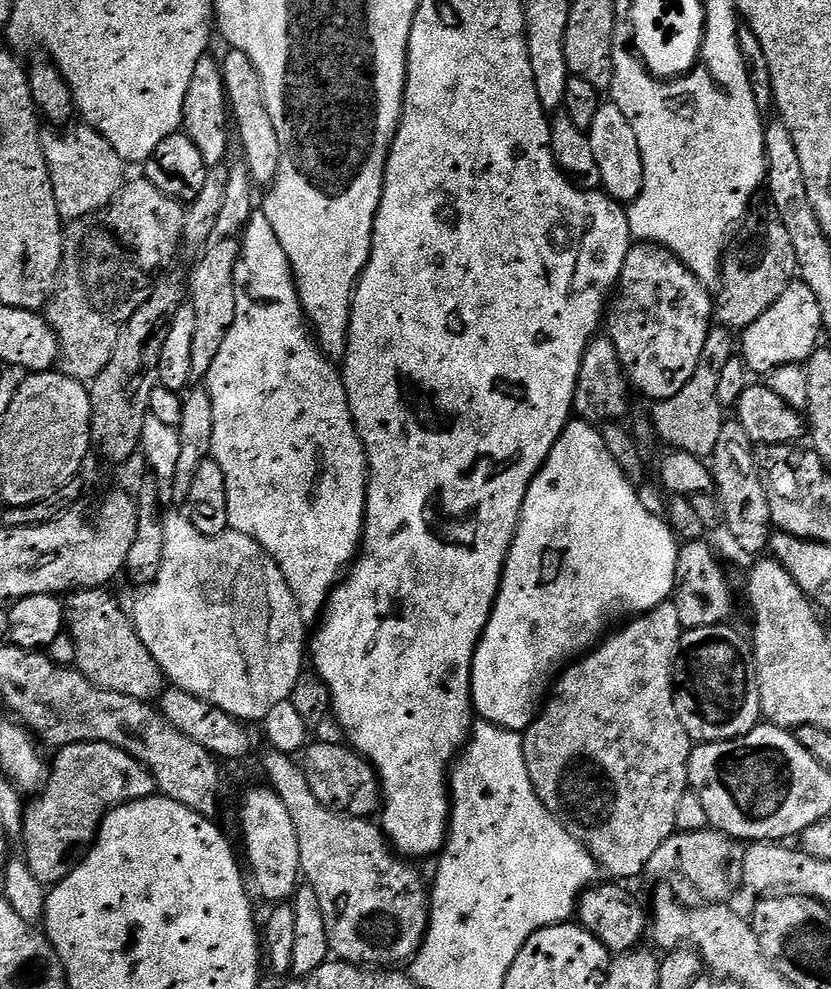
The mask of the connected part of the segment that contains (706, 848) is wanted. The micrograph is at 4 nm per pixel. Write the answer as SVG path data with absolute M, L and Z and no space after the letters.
M709 828L706 831L692 832L674 832L670 838L658 846L657 852L647 862L645 868L645 877L652 880L660 880L666 877L674 868L680 868L681 872L690 880L697 894L702 898L703 903L716 904L725 903L729 898L730 882L725 872L730 858L732 856L732 847L734 847L731 837L719 832L716 829Z

